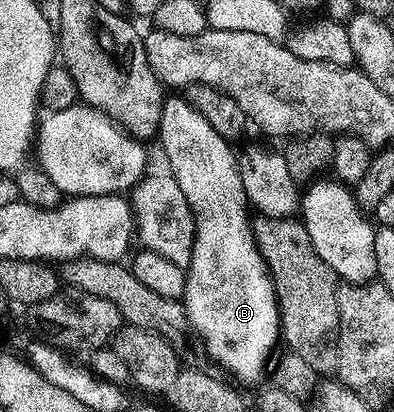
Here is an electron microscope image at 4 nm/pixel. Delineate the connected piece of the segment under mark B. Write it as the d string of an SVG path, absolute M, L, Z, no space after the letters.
M185 97L167 98L166 104L162 106L162 117L158 126L157 142L162 142L162 151L166 154L166 163L169 174L173 175L176 185L180 185L180 193L184 193L184 197L188 201L188 205L194 214L194 244L192 245L192 261L190 266L186 268L186 294L184 296L184 306L186 316L190 318L191 328L206 349L206 354L222 368L227 376L235 375L239 379L237 382L242 383L258 383L262 379L262 374L266 371L266 362L270 359L270 354L274 351L274 346L280 343L280 310L278 307L279 295L275 291L274 278L270 275L269 268L266 267L266 261L260 249L258 242L254 239L254 228L252 226L252 211L246 201L244 193L244 185L240 181L240 173L238 165L239 156L234 155L231 144L224 137L220 137L220 133L216 133L216 129L212 129L212 125L208 125L208 121L204 121L204 117L200 117L200 113L196 113L196 109L192 109L192 105L188 105Z

